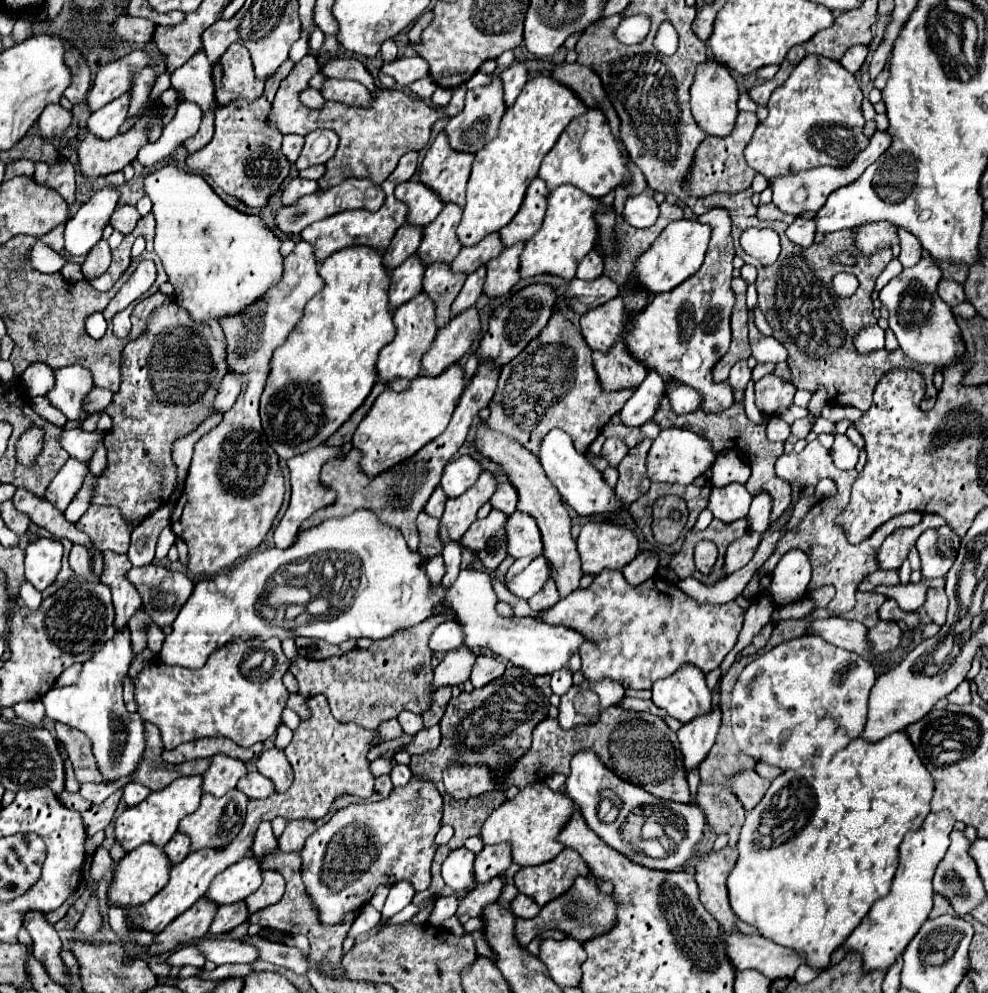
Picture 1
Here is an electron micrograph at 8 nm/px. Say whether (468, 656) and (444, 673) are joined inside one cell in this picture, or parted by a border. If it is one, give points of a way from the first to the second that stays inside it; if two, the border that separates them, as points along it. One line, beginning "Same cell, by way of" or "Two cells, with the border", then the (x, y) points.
Same cell, by way of (456, 667)

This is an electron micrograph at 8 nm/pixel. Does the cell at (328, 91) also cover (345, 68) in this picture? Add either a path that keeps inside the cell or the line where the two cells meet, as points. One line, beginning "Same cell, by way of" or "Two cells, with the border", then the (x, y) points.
Two cells, with the border (328, 78), (359, 81), (360, 83), (362, 83), (362, 85), (366, 86), (366, 89), (368, 89), (368, 91), (371, 94), (373, 94)

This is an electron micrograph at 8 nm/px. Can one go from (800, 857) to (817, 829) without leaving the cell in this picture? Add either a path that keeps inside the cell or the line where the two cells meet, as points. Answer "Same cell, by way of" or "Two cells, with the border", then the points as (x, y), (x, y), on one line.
Same cell, by way of (803, 843)

